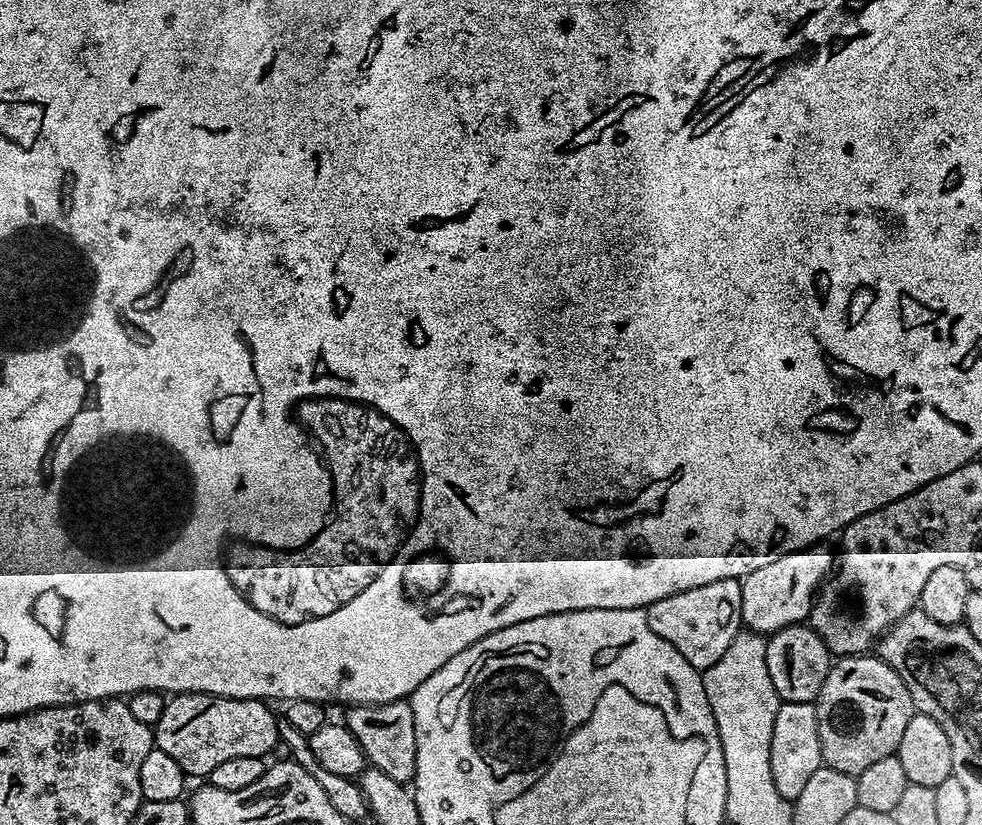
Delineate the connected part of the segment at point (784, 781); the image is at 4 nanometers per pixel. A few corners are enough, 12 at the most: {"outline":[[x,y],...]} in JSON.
{"outline":[[781,703],[770,738],[778,794],[823,763],[815,703]]}

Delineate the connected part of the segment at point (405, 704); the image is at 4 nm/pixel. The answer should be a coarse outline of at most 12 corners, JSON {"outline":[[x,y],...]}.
{"outline":[[407,699],[353,704],[365,761],[411,785],[418,766]]}

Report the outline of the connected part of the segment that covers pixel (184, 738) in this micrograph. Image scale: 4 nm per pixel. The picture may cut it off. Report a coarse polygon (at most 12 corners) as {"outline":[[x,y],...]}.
{"outline":[[173,695],[155,747],[189,776],[267,757],[278,716],[262,700]]}

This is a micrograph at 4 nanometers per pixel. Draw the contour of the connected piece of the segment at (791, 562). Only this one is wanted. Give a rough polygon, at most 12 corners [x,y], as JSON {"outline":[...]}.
{"outline":[[824,546],[774,558],[740,580],[743,627],[809,619],[833,571]]}

